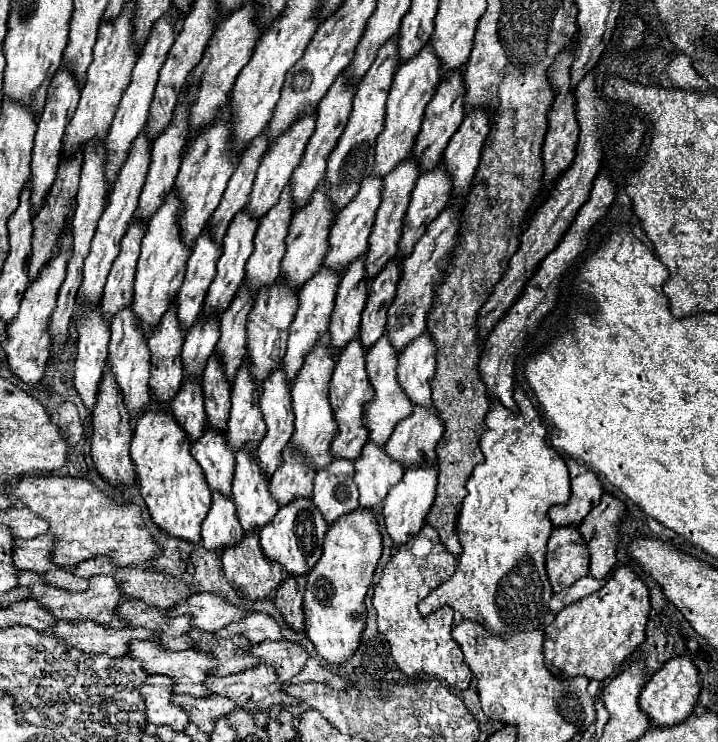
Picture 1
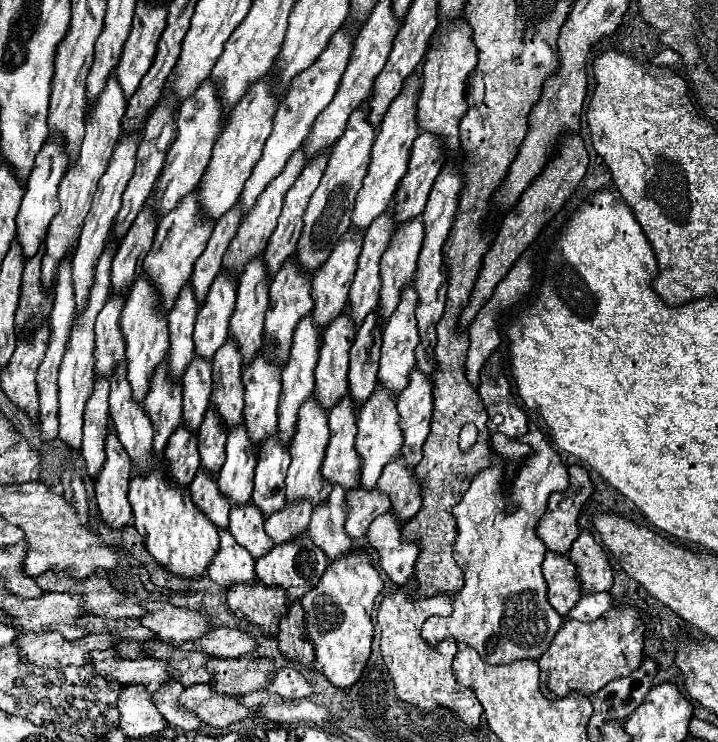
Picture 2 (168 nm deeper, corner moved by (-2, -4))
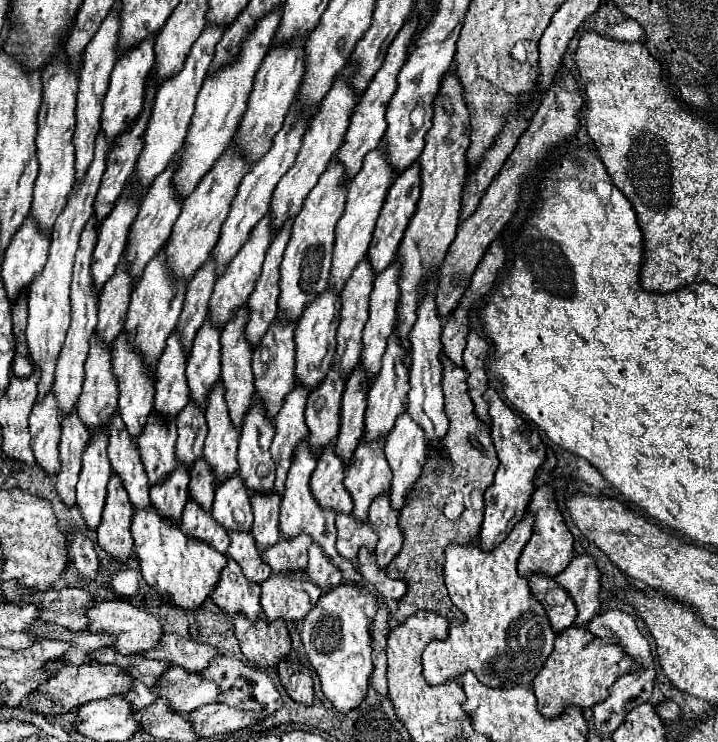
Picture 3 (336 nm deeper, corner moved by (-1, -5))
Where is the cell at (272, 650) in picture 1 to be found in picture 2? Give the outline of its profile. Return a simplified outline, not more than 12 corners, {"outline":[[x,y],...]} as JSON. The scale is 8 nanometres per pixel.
{"outline":[[210,658],[214,692],[244,696],[276,672],[268,658]]}

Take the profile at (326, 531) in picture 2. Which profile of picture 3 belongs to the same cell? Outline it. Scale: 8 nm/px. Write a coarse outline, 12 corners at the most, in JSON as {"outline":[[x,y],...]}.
{"outline":[[309,545],[307,571],[311,579],[327,591],[339,585],[343,573],[321,551],[321,545]]}

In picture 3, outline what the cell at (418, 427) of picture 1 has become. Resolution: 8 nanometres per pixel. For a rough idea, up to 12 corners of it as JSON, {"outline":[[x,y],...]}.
{"outline":[[389,493],[375,497],[369,521],[379,531],[379,567],[399,553],[403,533]]}

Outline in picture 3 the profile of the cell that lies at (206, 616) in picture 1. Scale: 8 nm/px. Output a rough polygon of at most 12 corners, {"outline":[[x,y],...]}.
{"outline":[[129,601],[89,607],[89,631],[117,635],[123,655],[149,651],[161,619]]}

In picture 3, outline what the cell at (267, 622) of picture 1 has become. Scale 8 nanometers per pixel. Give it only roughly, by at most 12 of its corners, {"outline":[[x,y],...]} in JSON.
{"outline":[[163,635],[161,647],[145,651],[149,659],[205,671],[217,647]]}

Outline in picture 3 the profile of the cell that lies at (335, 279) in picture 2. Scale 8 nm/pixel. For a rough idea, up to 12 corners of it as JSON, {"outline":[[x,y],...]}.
{"outline":[[327,287],[295,329],[295,377],[317,387],[333,363],[341,295]]}

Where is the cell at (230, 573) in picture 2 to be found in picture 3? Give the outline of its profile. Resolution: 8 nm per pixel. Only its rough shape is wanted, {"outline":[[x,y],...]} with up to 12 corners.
{"outline":[[229,557],[211,599],[229,615],[261,615],[261,587]]}

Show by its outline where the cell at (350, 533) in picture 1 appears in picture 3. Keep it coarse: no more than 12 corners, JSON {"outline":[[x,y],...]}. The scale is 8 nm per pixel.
{"outline":[[325,591],[301,641],[321,689],[347,713],[367,695],[377,597]]}

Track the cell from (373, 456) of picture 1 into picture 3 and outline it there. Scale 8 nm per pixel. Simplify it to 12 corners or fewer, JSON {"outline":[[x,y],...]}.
{"outline":[[337,513],[337,553],[355,559],[377,545],[377,531],[353,513]]}

